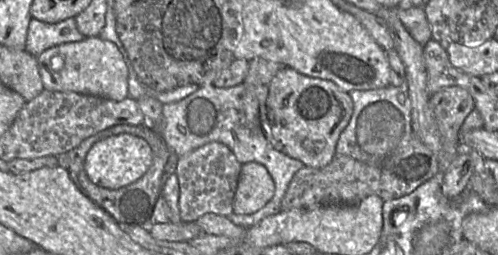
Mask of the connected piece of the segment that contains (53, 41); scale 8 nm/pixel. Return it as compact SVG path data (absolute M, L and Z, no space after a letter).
M75 17L54 24L32 18L29 23L25 51L37 57L54 46L84 39L85 36L77 28Z

